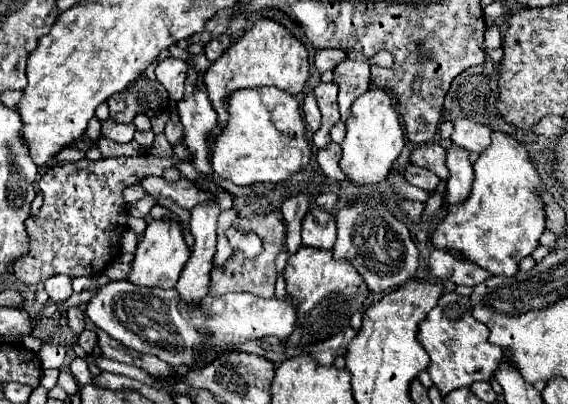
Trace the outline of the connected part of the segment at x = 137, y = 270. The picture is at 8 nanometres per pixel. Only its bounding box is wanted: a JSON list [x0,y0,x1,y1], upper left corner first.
[128,218,190,288]

